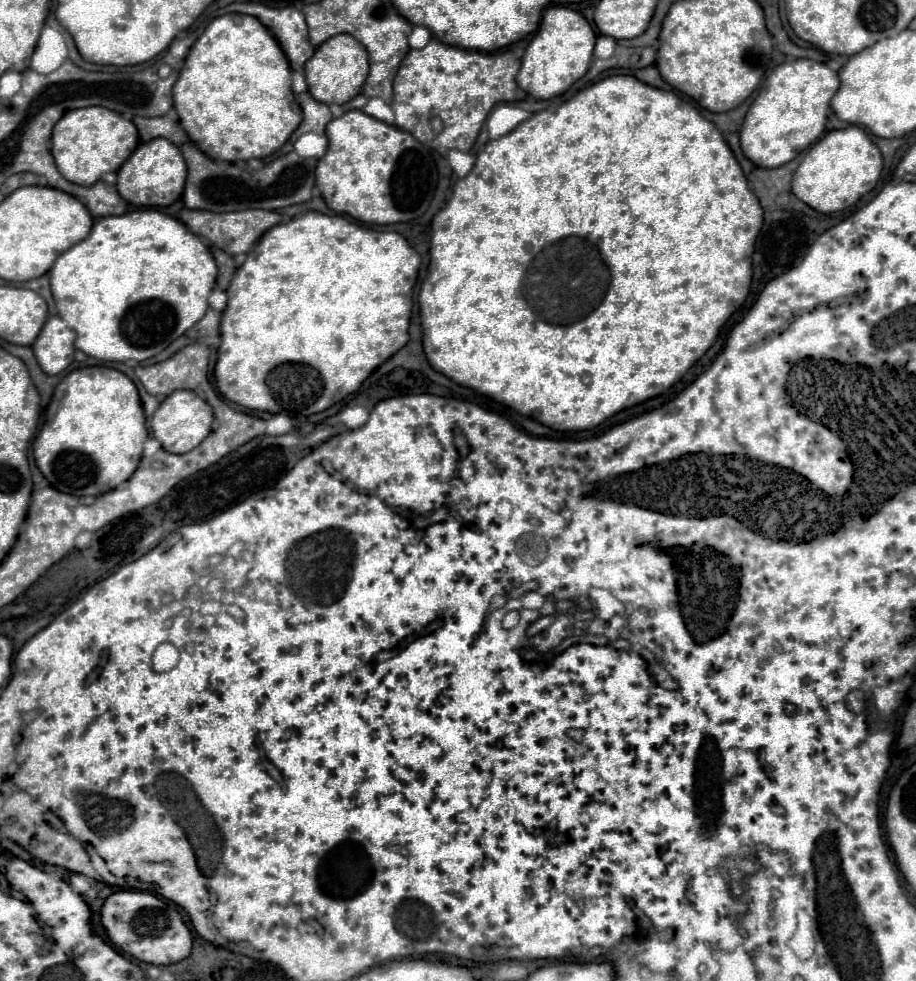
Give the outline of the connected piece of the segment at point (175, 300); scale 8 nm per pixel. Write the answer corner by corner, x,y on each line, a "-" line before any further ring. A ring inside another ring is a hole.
154,208
98,219
90,235
64,251
50,269
50,289
58,315
76,331
76,349
100,361
144,361
158,355
204,317
214,283
216,261
208,245
182,221

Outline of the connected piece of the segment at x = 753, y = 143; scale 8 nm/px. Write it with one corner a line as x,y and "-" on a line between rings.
812,59
784,61
764,79
740,131
744,155
758,167
780,167
798,157
826,131
830,99
840,87
838,73

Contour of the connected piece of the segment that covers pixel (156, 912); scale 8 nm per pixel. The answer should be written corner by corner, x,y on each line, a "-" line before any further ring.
116,891
102,905
100,923
108,939
126,955
152,965
170,965
186,959
192,949
192,935
176,905
144,891

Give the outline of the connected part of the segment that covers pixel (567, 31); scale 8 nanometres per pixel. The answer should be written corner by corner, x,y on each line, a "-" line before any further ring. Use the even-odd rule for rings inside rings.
548,7
544,11
538,33
534,35
522,57
522,67
516,75
518,85
536,99
550,99
554,95
562,95
588,71
594,41
594,29
578,11
568,7

